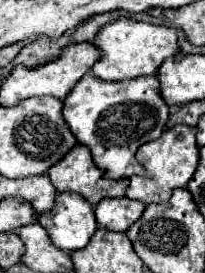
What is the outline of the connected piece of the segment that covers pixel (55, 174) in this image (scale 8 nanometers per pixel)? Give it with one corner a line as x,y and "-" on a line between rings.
75,145
47,175
57,191
79,193
91,205
105,197
123,197
129,185
129,179
105,179
103,171
93,163
91,151
83,145

